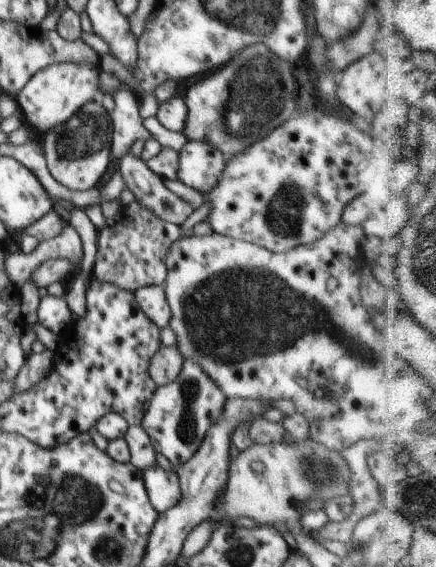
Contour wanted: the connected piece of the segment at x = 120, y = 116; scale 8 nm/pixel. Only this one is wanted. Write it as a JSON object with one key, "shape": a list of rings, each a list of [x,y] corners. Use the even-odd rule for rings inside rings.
{"shape":[[[126,86],[119,87],[111,93],[115,107],[109,113],[112,125],[111,156],[121,159],[125,153],[130,153],[133,143],[140,139],[150,139],[151,133],[143,126],[143,119],[139,115],[139,103],[136,93],[127,89]]]}

